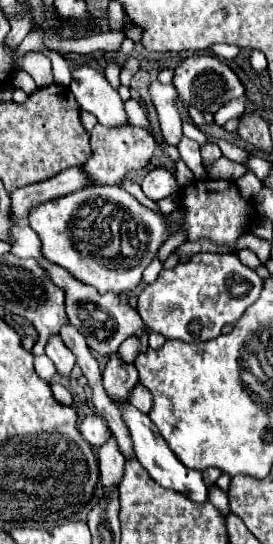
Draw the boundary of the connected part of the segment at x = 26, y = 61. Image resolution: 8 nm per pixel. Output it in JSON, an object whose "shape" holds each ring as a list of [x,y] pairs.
{"shape":[[[25,53],[23,57],[17,59],[17,65],[19,65],[19,69],[27,71],[35,79],[37,87],[53,83],[51,63],[49,63],[49,59],[45,55],[41,55],[41,53]]]}

